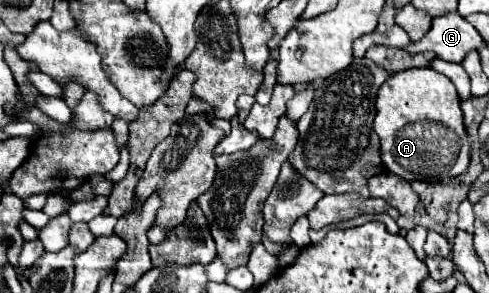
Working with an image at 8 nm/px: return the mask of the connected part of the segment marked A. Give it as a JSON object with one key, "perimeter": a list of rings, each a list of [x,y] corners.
{"perimeter":[[[429,67],[391,75],[377,95],[375,131],[381,139],[385,167],[405,181],[449,181],[469,167],[469,139],[459,95],[449,77]]]}

